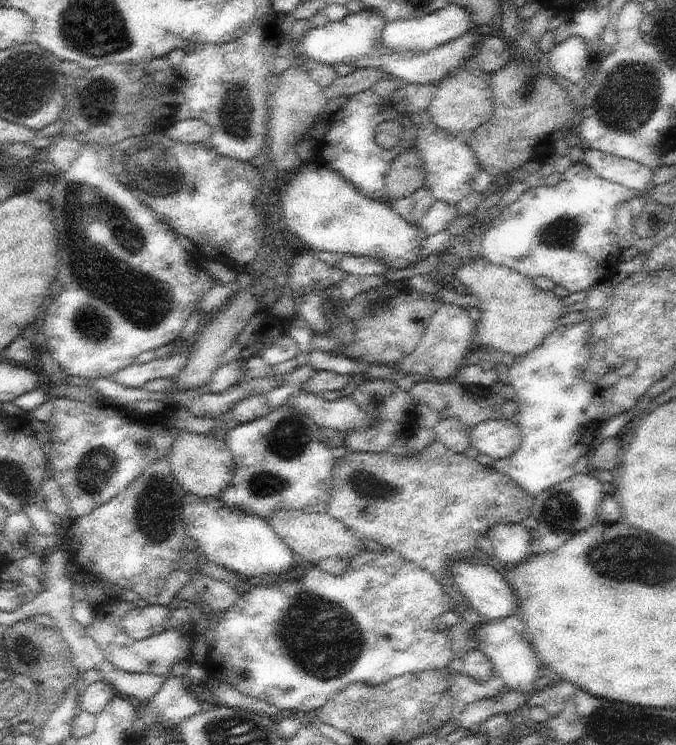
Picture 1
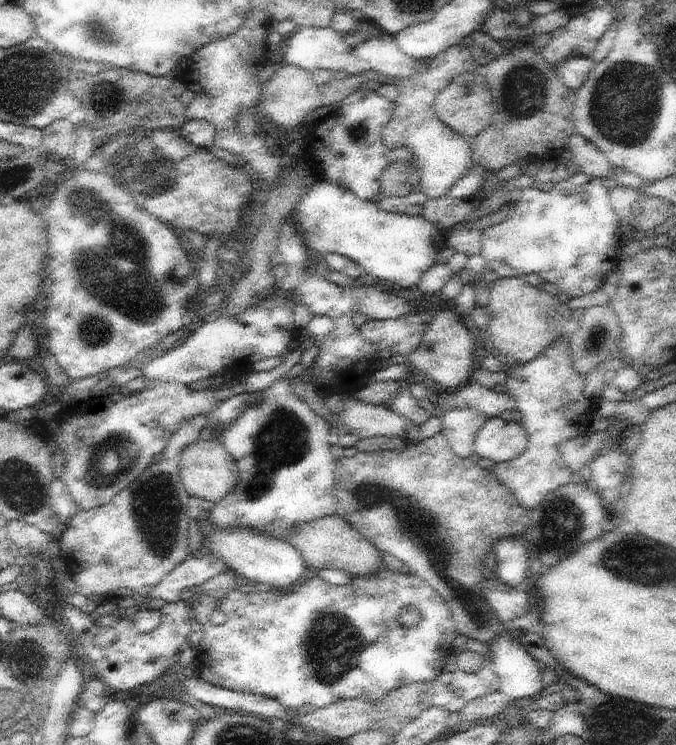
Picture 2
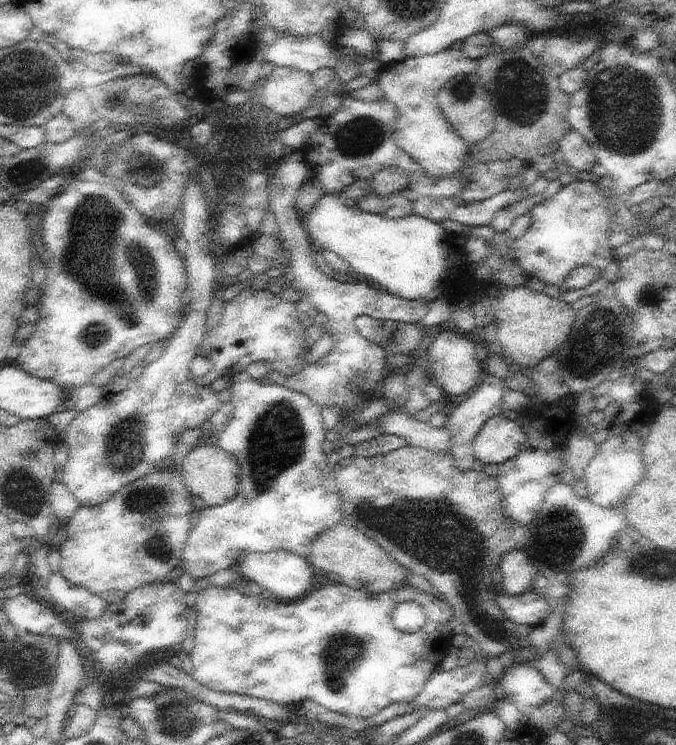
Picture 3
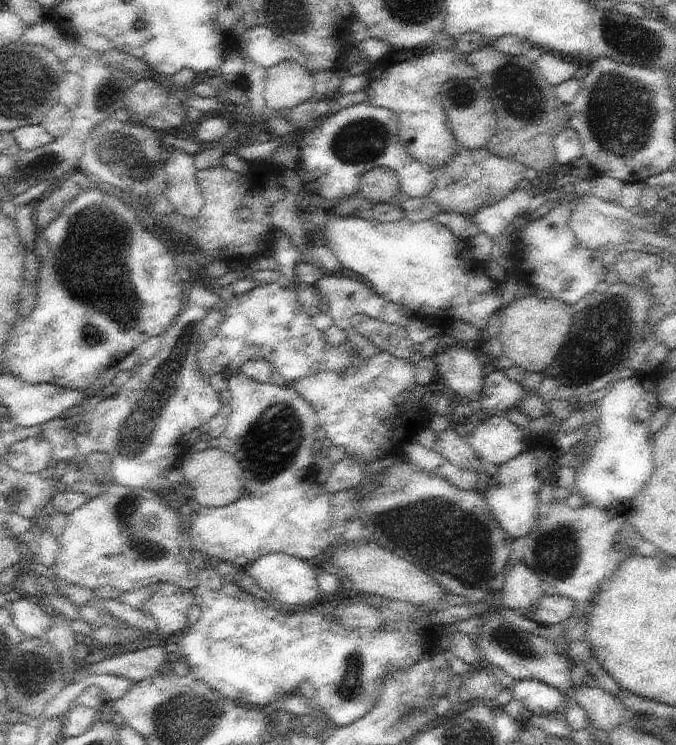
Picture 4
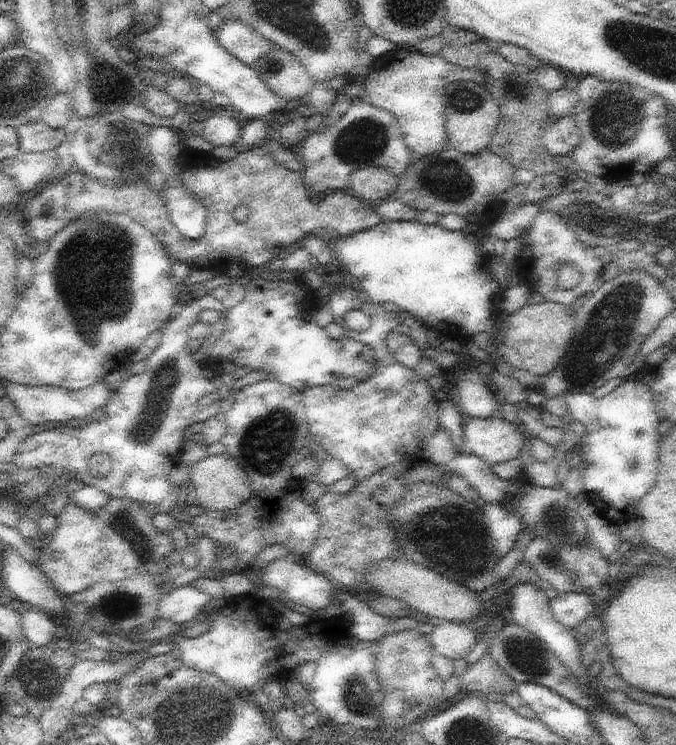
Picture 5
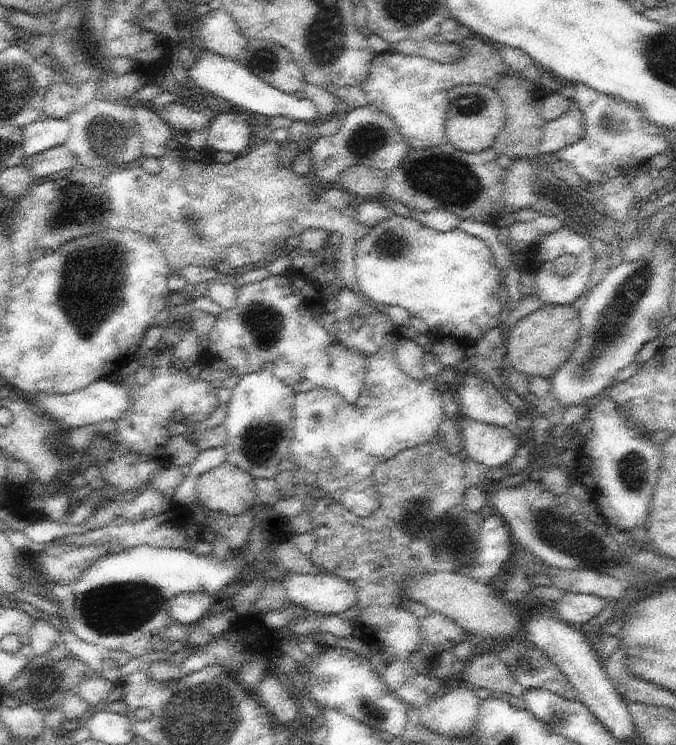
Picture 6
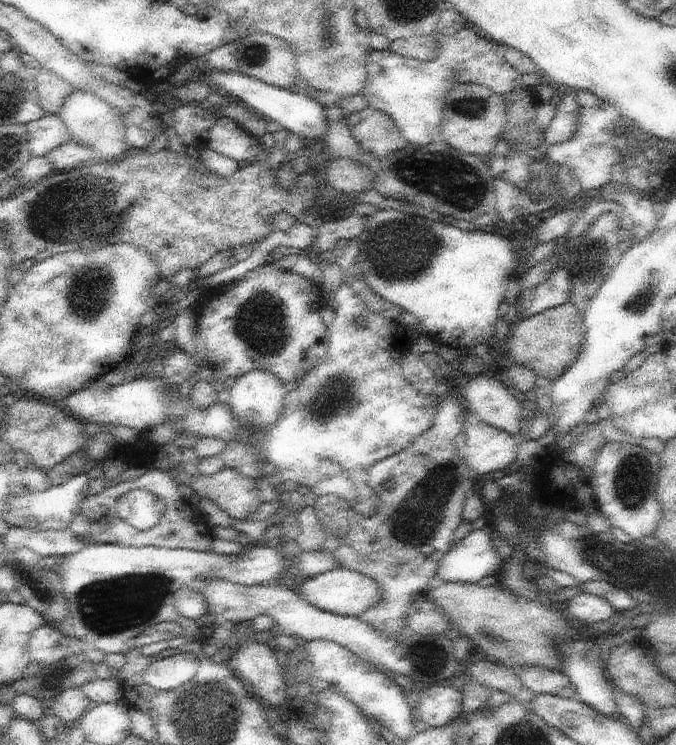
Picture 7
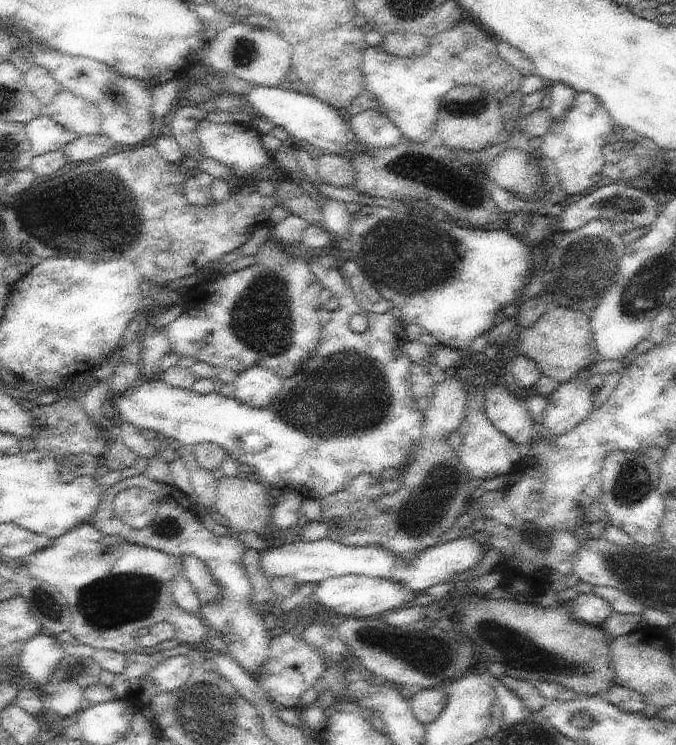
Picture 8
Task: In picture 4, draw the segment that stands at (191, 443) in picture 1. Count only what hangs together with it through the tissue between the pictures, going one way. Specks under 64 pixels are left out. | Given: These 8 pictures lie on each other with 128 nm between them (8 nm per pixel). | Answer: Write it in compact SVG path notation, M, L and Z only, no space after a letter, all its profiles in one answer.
M208 448L204 452L191 453L190 451L181 459L185 483L194 490L194 499L200 508L221 508L229 506L242 499L246 492L246 478L240 462L224 450Z

